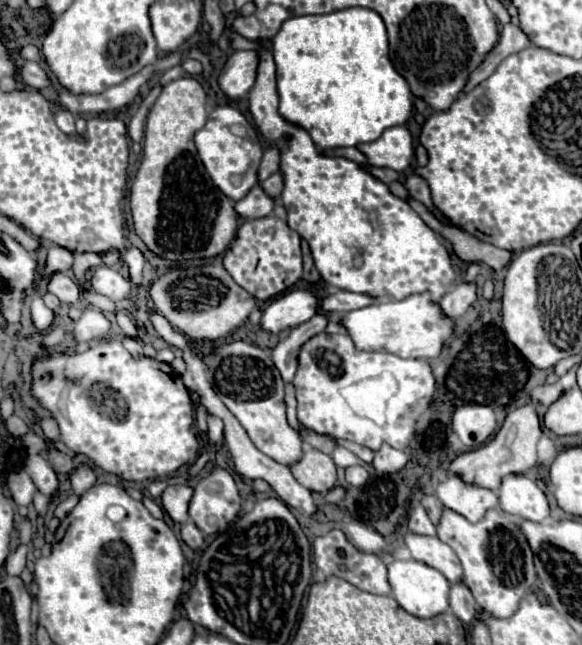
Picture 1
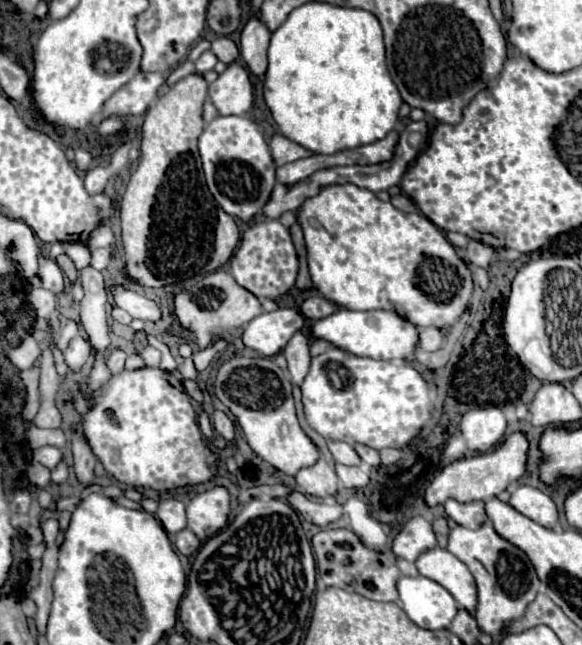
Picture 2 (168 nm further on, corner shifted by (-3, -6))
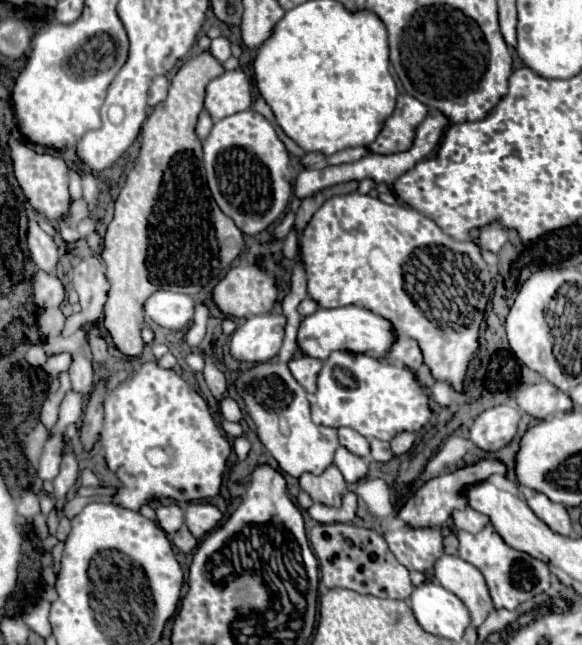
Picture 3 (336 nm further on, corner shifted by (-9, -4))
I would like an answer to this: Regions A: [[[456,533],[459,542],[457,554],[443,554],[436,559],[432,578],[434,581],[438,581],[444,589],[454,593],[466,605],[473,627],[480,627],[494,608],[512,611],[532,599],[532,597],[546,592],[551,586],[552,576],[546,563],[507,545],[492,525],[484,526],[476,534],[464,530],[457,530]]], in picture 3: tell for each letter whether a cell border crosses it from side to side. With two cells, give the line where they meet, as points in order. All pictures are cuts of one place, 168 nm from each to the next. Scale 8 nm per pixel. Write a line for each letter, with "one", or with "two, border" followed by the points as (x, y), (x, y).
A: two, border (458, 553), (460, 557), (473, 564), (482, 575), (494, 607)

